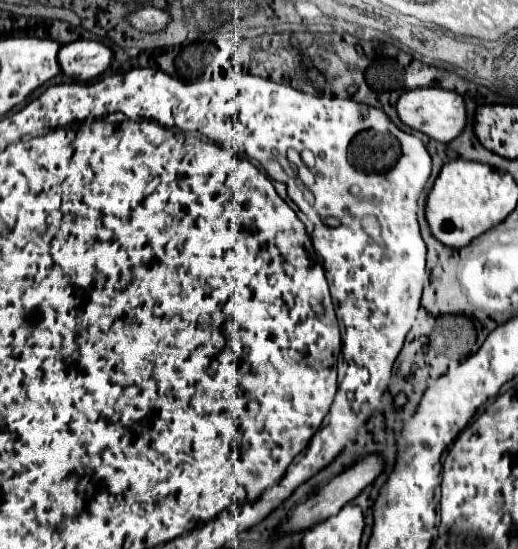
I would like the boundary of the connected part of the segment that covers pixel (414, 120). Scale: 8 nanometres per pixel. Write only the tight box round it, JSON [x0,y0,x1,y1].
[397,86,467,144]

